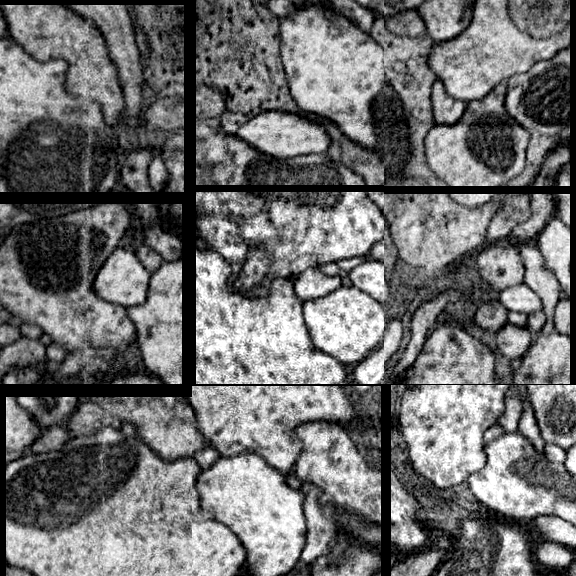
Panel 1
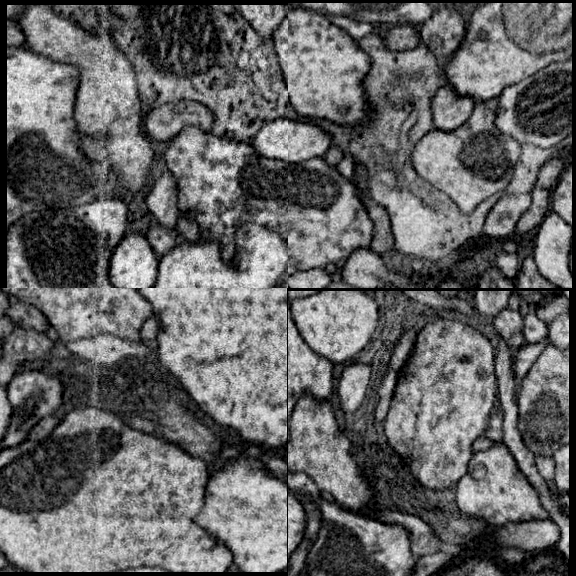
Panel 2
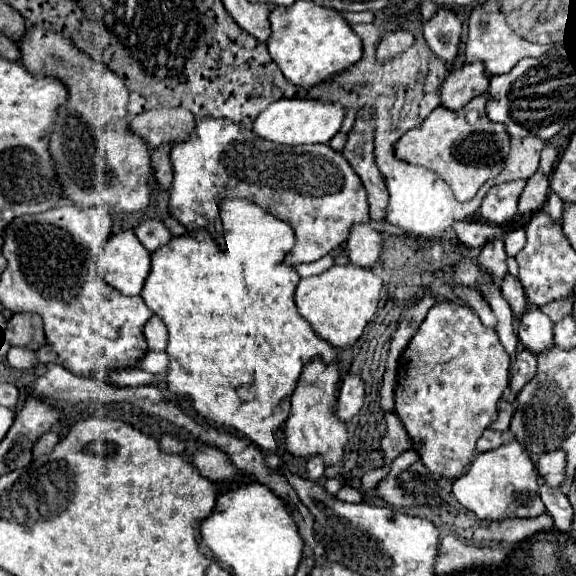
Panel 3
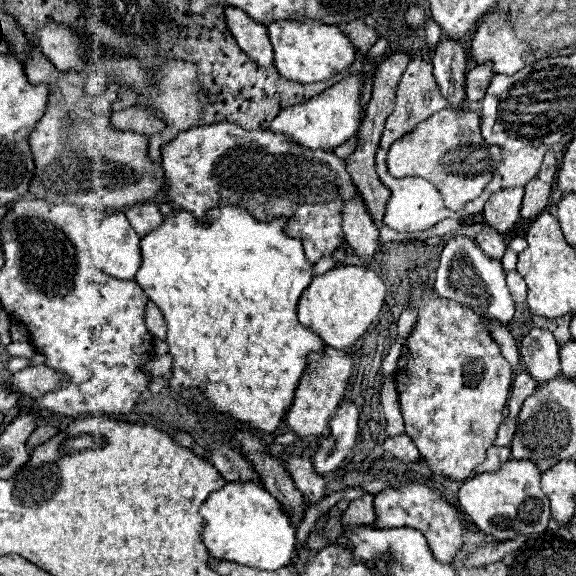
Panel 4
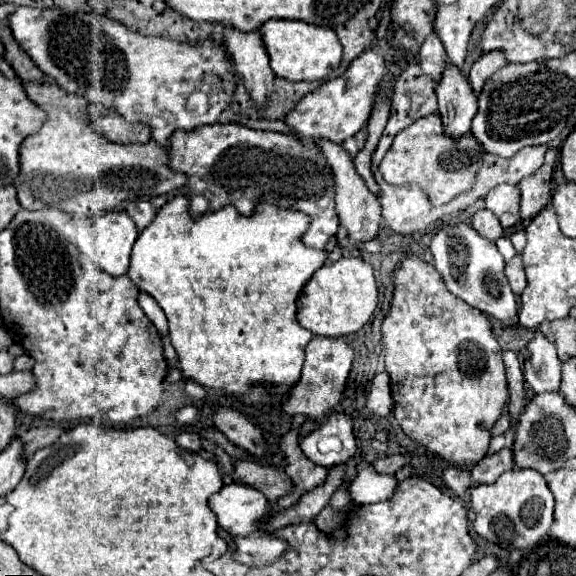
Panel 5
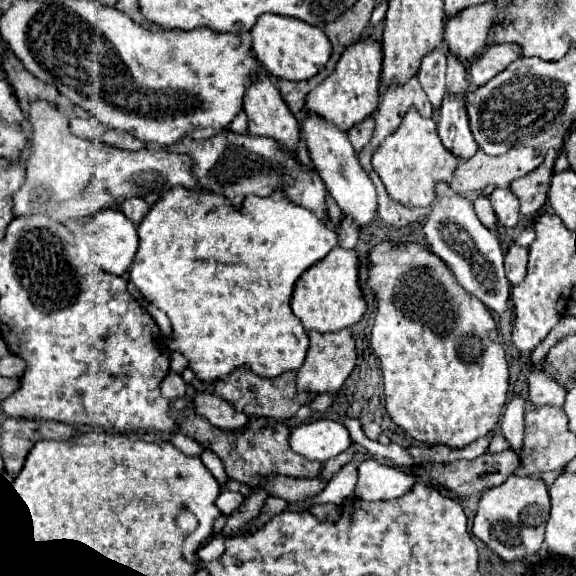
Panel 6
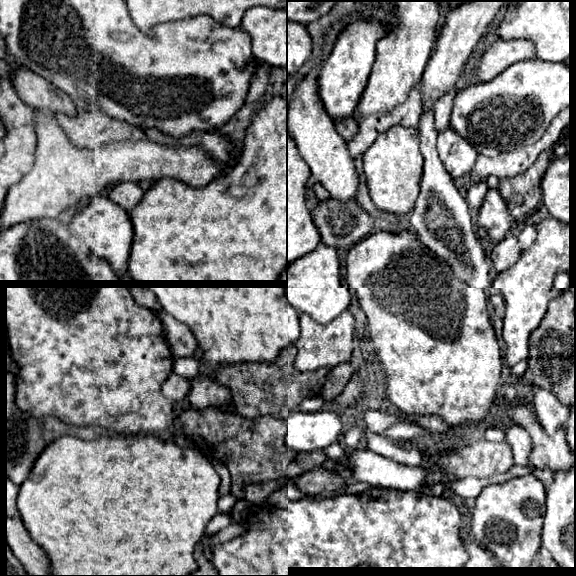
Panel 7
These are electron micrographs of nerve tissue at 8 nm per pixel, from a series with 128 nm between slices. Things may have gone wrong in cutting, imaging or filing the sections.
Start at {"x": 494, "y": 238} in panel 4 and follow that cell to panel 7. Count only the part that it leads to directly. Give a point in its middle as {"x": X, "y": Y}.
{"x": 477, "y": 194}

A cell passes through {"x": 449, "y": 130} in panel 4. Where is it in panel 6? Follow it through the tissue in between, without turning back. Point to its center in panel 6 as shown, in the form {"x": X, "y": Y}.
{"x": 411, "y": 162}

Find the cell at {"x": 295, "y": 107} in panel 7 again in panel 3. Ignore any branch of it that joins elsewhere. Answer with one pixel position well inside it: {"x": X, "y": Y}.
{"x": 365, "y": 246}

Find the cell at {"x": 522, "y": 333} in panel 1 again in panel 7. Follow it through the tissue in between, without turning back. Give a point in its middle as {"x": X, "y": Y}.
{"x": 506, "y": 254}

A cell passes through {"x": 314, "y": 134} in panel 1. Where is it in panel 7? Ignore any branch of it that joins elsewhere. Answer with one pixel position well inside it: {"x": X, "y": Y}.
{"x": 343, "y": 80}

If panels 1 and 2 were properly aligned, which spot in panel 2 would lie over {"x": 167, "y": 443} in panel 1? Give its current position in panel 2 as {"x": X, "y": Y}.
{"x": 159, "y": 427}

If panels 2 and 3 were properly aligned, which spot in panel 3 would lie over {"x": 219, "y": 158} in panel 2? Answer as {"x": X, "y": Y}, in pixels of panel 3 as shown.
{"x": 210, "y": 145}

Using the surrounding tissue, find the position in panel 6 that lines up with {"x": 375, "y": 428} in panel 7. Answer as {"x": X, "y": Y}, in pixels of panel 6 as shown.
{"x": 378, "y": 438}

